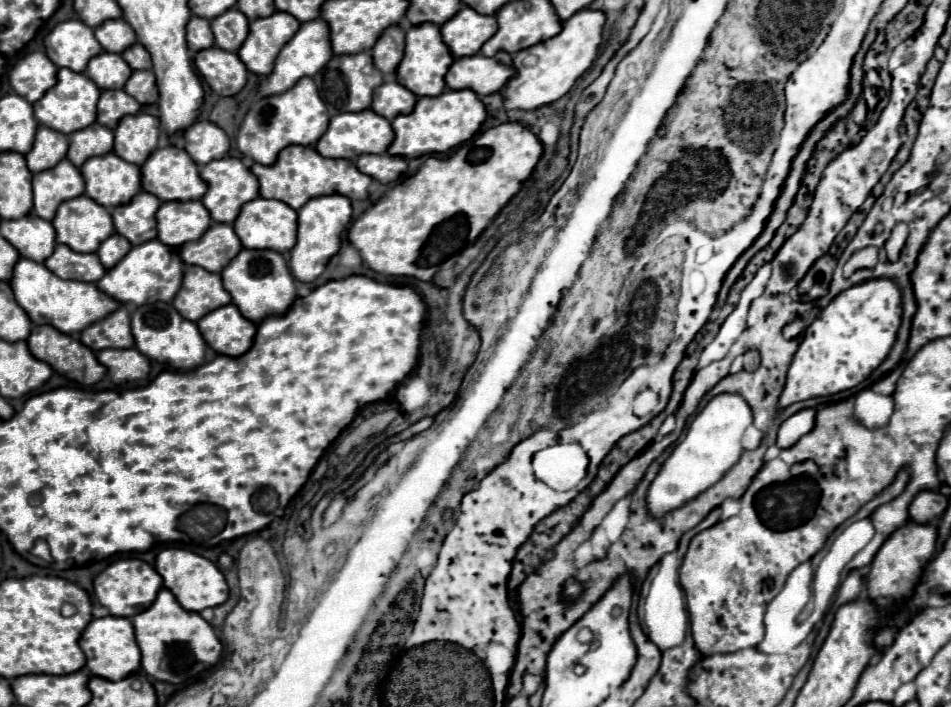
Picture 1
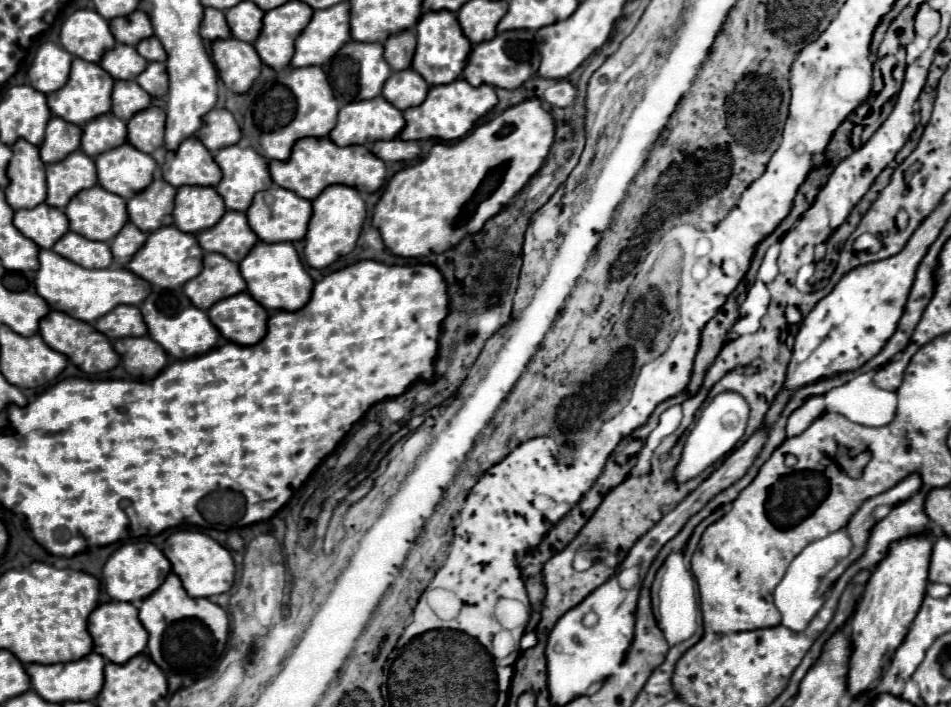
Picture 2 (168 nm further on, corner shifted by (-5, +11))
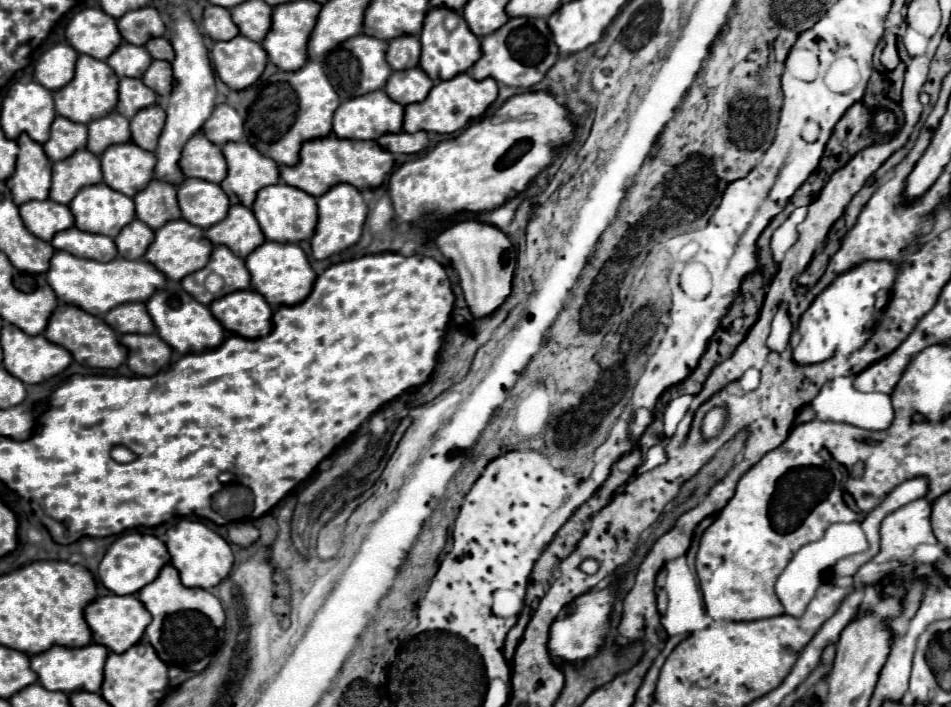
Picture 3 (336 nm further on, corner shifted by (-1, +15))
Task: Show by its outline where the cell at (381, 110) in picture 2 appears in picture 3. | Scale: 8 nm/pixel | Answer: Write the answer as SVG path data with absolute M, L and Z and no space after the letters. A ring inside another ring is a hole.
M385 90L367 92L363 96L351 98L343 102L333 116L333 132L339 138L351 138L351 140L377 140L379 136L387 132L401 132L403 130L403 106L391 100Z

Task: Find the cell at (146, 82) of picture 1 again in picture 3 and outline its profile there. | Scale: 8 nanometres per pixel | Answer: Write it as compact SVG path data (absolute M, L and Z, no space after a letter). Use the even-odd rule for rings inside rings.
M153 60L149 70L143 76L143 84L155 90L159 96L167 96L173 90L173 70L169 62Z

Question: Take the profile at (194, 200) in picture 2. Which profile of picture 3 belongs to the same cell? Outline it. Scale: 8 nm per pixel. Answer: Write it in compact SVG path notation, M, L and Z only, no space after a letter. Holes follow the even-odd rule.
M187 178L177 188L183 218L195 226L211 228L221 222L229 210L229 198L219 184Z

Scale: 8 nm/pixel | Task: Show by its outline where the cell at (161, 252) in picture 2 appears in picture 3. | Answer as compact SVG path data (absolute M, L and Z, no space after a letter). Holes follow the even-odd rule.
M181 218L181 220L167 222L163 228L155 232L155 242L149 246L145 260L151 260L151 264L155 264L155 268L159 268L169 280L179 282L187 274L201 270L209 262L211 250L213 250L213 244L207 240L205 230Z

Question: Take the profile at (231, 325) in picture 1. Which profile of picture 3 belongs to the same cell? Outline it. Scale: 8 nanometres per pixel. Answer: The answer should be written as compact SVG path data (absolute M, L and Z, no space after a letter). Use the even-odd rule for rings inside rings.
M237 290L217 298L211 306L213 316L225 330L243 338L261 338L271 332L271 306L253 290Z

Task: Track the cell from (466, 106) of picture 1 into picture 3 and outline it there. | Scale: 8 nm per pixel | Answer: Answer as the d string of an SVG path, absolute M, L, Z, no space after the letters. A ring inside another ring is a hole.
M467 72L457 74L451 80L443 80L443 82L435 84L423 102L405 106L403 130L405 132L425 130L425 132L439 132L439 134L457 132L457 130L465 128L471 120L479 118L487 110L487 106L491 102L495 102L495 98L497 98L497 82L493 78L485 78L485 80L477 82Z

